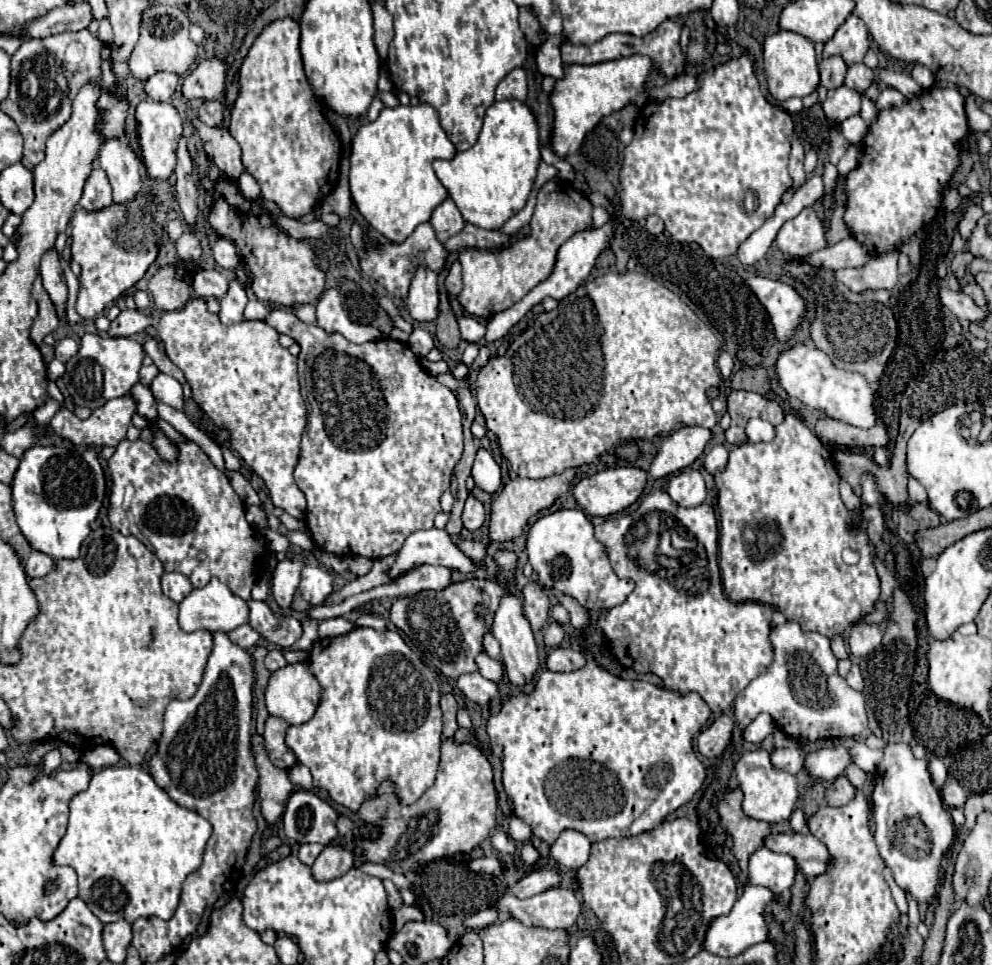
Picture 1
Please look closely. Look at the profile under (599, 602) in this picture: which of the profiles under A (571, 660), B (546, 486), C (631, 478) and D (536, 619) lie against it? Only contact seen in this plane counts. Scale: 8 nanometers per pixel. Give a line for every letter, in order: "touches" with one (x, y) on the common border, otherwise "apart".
A: apart
B: touches (537, 516)
C: touches (583, 510)
D: touches (541, 586)

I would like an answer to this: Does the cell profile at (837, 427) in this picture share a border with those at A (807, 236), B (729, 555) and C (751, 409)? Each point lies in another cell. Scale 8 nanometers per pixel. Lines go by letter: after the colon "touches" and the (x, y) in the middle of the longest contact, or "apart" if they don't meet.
A: apart
B: touches (820, 439)
C: apart

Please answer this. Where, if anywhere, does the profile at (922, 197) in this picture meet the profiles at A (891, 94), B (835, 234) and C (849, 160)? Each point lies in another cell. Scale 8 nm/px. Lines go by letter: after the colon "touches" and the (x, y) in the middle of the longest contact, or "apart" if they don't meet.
A: touches (893, 106)
B: touches (846, 222)
C: touches (857, 165)

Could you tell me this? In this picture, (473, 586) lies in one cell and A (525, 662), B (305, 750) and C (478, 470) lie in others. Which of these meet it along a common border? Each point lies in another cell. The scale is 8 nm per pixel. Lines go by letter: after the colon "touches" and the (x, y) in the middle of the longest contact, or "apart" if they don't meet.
A: touches (497, 609)
B: touches (428, 664)
C: apart

